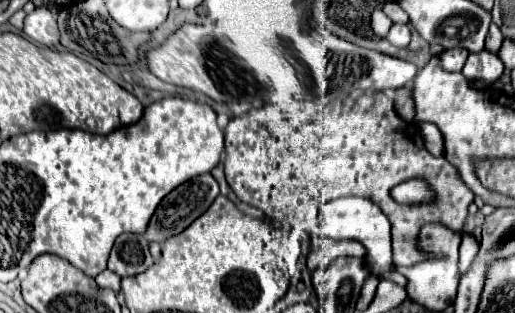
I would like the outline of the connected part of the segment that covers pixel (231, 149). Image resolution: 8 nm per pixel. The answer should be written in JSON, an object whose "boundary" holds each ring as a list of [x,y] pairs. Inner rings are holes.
{"boundary":[[[384,93],[362,95],[358,99],[346,101],[302,101],[300,105],[268,105],[262,109],[250,109],[244,115],[232,117],[224,127],[224,173],[226,181],[236,193],[236,197],[248,205],[254,205],[264,211],[266,220],[274,219],[277,228],[290,231],[306,231],[316,225],[318,209],[322,203],[346,195],[362,195],[382,207],[386,217],[392,223],[392,251],[394,265],[418,265],[426,255],[418,249],[418,231],[422,223],[442,223],[454,231],[462,231],[468,215],[468,187],[462,181],[458,169],[446,161],[446,157],[434,157],[422,145],[420,129],[414,123],[406,123],[394,111],[394,101]],[[410,177],[424,177],[432,189],[438,193],[438,199],[428,205],[398,205],[390,197],[390,189]]]}

